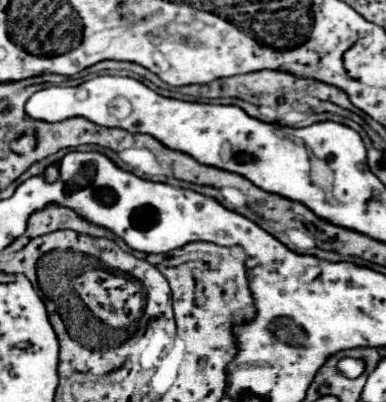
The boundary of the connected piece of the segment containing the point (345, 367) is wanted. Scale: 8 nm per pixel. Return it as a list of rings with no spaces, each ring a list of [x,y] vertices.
[[[345,357],[345,359],[341,359],[341,363],[339,363],[339,371],[341,371],[343,375],[347,375],[347,377],[359,377],[359,375],[363,373],[363,369],[365,369],[365,365],[363,365],[359,359],[349,359],[349,357]]]

